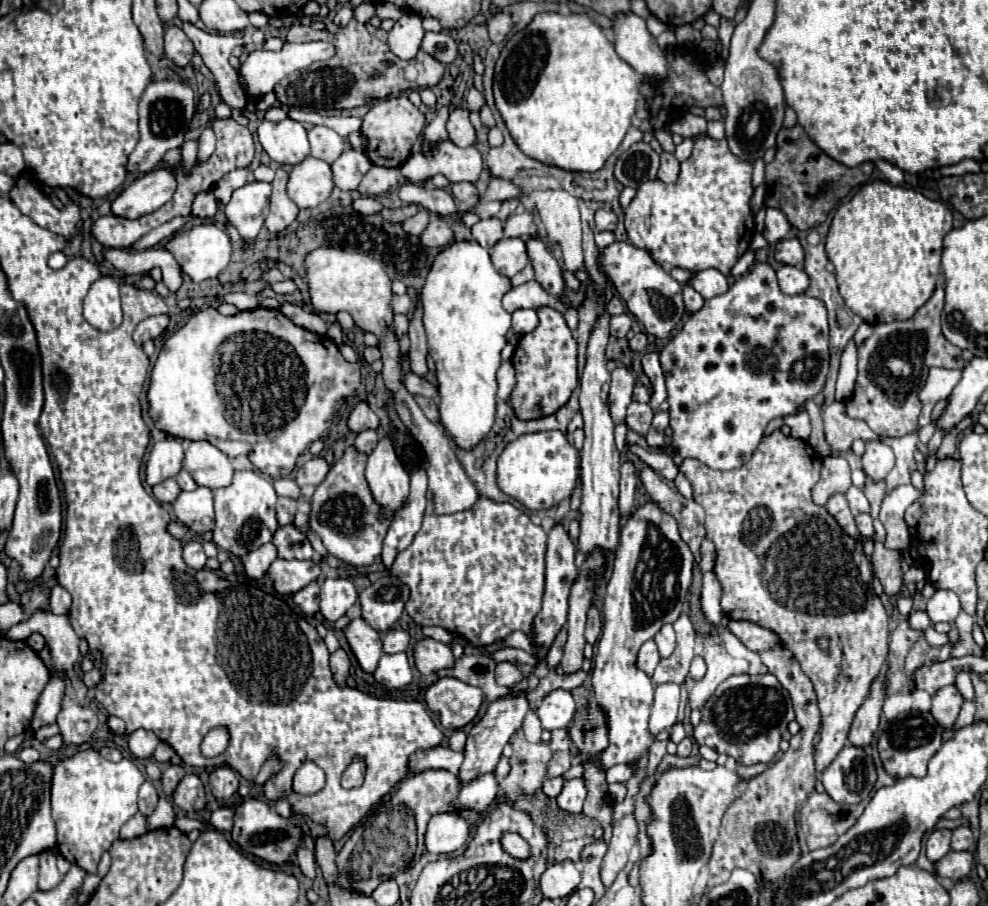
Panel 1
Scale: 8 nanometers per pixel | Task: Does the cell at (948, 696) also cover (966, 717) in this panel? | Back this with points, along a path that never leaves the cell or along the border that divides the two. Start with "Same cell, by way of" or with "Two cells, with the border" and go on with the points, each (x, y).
Two cells, with the border (953, 728), (954, 722), (956, 722), (956, 718), (958, 718), (958, 714), (962, 709), (962, 704), (965, 701)

